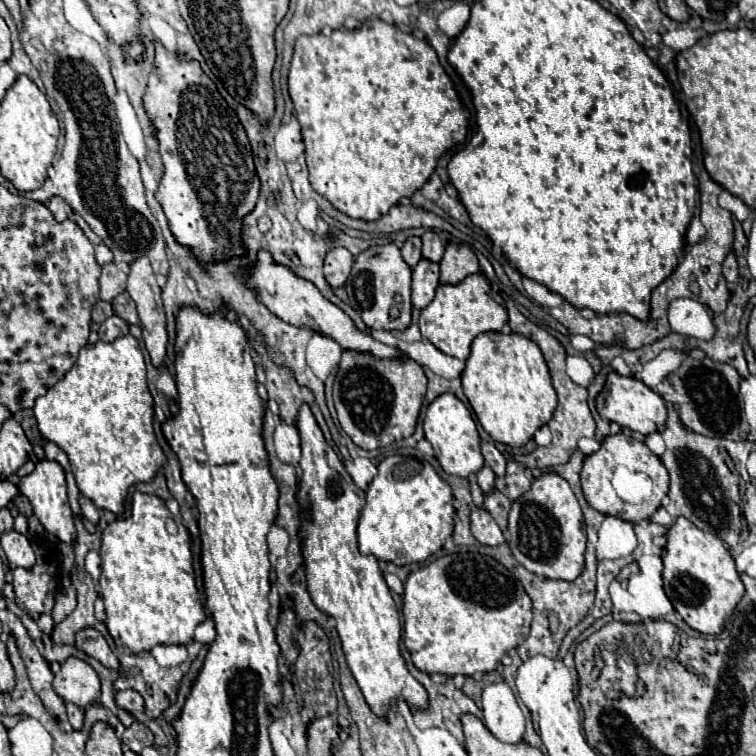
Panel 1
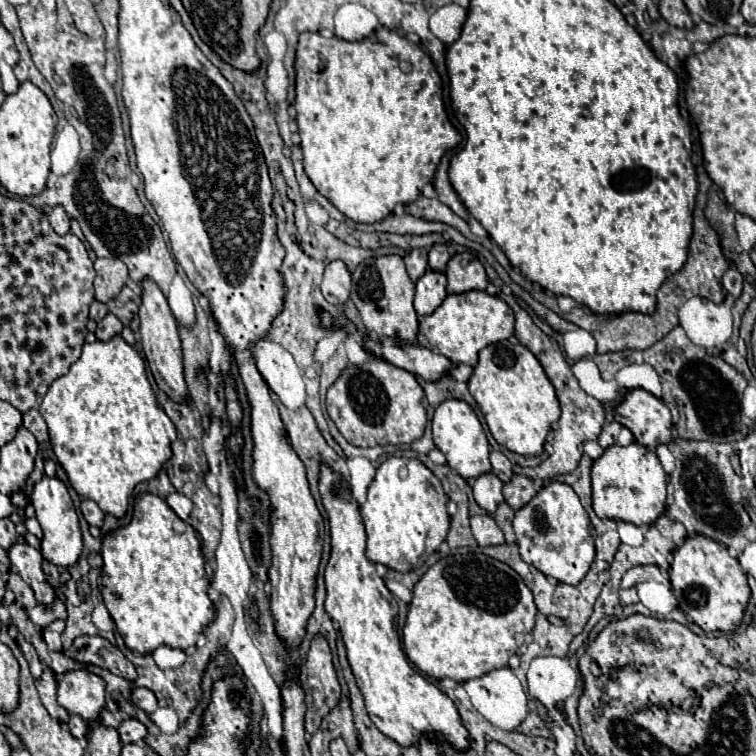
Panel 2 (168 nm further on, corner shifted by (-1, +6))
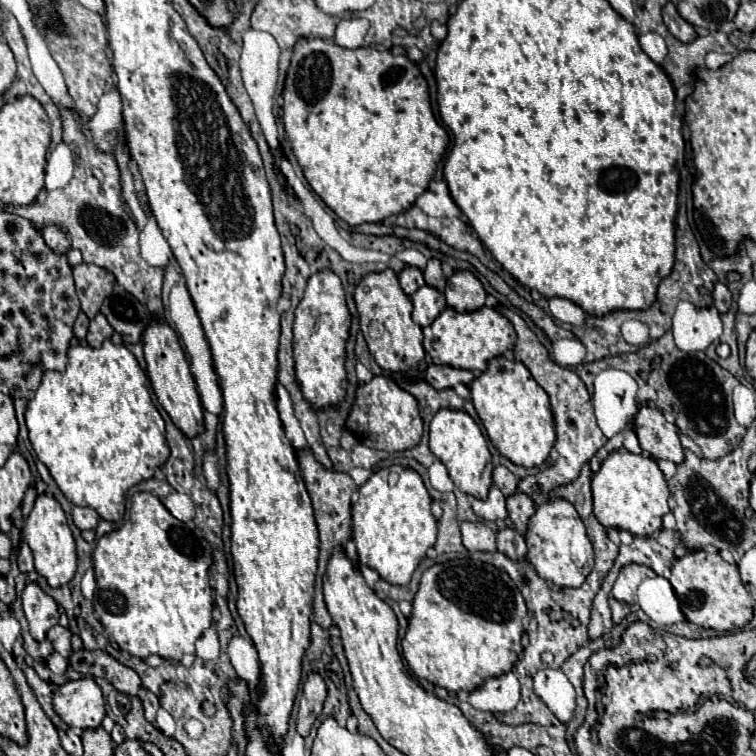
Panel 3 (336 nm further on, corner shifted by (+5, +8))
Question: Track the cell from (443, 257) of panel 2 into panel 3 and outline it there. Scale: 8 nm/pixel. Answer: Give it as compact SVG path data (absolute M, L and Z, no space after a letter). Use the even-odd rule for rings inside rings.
M430 258L426 268L424 268L424 280L426 284L438 288L438 290L444 290L446 286L446 276L442 272L442 262L438 258Z

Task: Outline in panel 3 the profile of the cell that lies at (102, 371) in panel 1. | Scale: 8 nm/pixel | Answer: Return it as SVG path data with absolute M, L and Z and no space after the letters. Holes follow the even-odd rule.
M104 340L100 348L74 346L68 358L64 372L44 372L34 398L28 402L26 424L30 442L72 504L90 506L104 520L118 522L124 516L126 492L138 482L152 478L154 468L162 466L170 456L164 418L150 398L144 370L126 346L116 346L112 340Z

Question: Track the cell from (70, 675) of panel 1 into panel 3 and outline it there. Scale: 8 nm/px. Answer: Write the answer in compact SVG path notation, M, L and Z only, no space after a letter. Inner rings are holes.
M94 678L70 680L56 686L54 710L70 728L96 728L104 718L104 696Z

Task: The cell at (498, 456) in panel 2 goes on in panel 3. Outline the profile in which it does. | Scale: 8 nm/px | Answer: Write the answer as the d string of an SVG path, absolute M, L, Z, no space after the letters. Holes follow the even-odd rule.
M496 466L492 472L492 482L494 482L494 486L498 486L502 490L504 496L510 496L516 492L518 478L506 466Z

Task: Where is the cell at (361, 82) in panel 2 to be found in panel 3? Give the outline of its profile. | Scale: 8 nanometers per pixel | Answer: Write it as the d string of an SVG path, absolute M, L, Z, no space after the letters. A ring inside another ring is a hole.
M300 38L294 46L282 96L284 130L308 184L350 226L382 222L410 208L428 188L436 162L450 142L448 132L434 118L428 84L420 68L406 54L396 56L392 50L368 46L348 50L332 40Z

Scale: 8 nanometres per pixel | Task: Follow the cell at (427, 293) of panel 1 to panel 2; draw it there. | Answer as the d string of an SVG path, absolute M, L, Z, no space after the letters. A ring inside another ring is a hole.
M428 270L420 282L416 282L416 298L414 308L420 316L430 316L448 296L446 292L446 276Z

